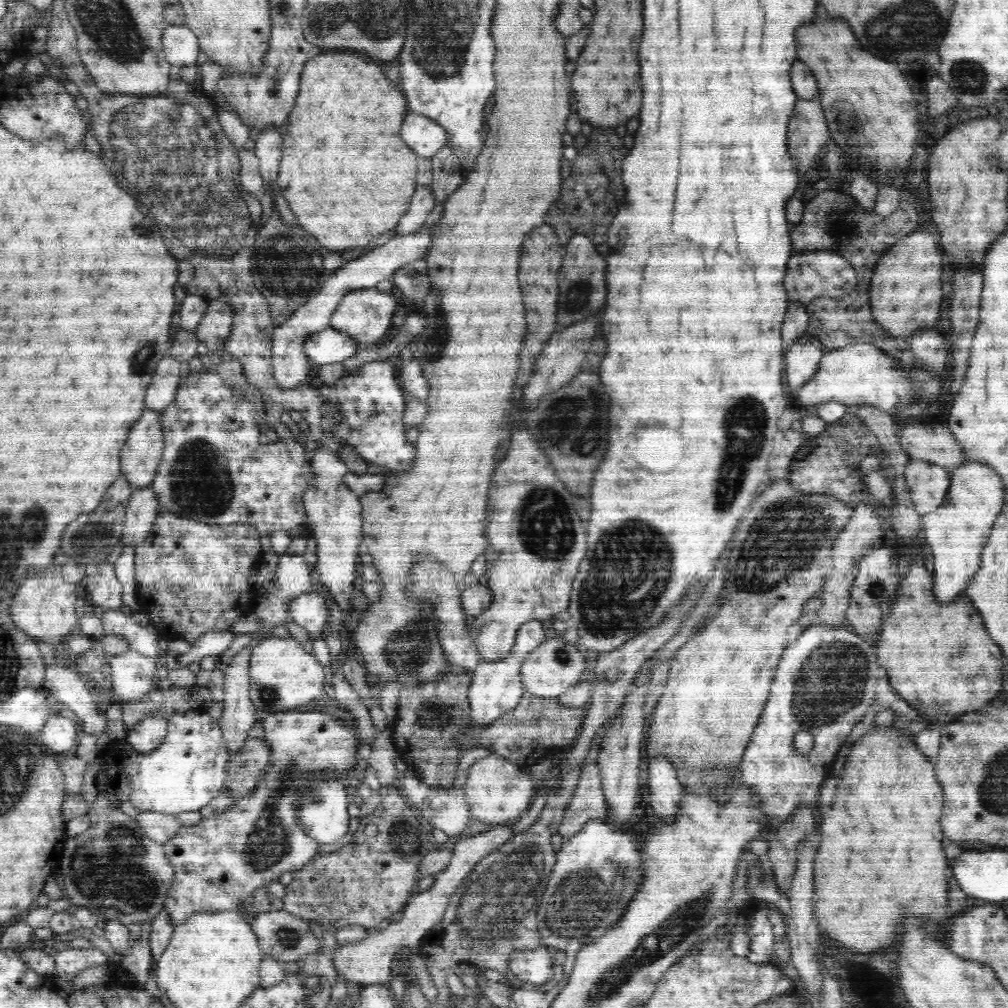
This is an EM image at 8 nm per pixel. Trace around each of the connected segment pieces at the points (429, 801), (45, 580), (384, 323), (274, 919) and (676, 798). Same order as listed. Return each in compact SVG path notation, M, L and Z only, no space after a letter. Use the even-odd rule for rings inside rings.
M407 770L404 778L398 781L398 786L407 800L410 800L410 805L414 806L414 809L418 809L418 813L423 816L422 820L426 820L433 828L442 830L444 834L447 834L450 842L458 839L460 834L466 830L472 816L465 804L465 791L458 788L456 784L452 783L451 786L434 789L434 787L424 784L414 770Z
M32 574L28 580L16 590L12 597L10 614L16 626L30 635L36 642L46 642L59 648L64 646L68 634L78 629L79 620L76 619L76 594L75 584L64 582L58 574Z
M353 289L348 292L329 317L330 326L354 339L363 347L375 347L380 338L390 328L392 316L398 302L392 293L380 292L378 289Z
M282 909L261 912L252 917L252 920L252 931L258 937L259 947L266 955L270 955L278 961L287 963L301 960L322 948L321 940L312 934L309 924L288 911Z
M663 756L649 759L650 807L653 808L653 814L656 812L658 820L664 818L672 822L676 818L684 791L668 759Z

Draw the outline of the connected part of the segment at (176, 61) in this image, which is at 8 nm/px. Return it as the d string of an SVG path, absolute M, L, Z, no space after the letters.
M188 25L166 26L161 41L164 58L170 65L182 68L201 63L199 38Z

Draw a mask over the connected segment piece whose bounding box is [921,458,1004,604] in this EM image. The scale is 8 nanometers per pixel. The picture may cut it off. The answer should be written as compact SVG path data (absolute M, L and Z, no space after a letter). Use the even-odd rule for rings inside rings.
M964 459L963 466L958 467L951 472L951 486L947 488L946 500L936 508L934 512L930 512L930 516L922 518L922 538L924 543L930 546L930 550L934 560L933 582L932 588L933 598L938 602L954 602L962 592L969 588L972 576L979 570L979 564L982 560L982 552L984 545L988 542L990 532L992 532L992 524L996 522L996 516L1000 516L1000 504L1004 504L1004 496L1000 496L1000 480L996 480L994 470L988 466L983 466L980 462L973 462L972 459Z

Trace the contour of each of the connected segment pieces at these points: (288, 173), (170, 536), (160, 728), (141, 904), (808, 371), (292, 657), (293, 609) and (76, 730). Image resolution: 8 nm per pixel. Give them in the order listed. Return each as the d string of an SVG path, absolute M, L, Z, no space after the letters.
M332 52L320 54L304 66L300 88L284 136L286 148L278 174L280 192L288 200L298 224L316 236L330 252L366 246L376 236L398 226L417 189L416 160L419 156L398 136L408 114L406 98L384 78L376 64Z
M160 512L156 521L153 523L152 529L149 530L148 536L141 541L140 544L135 546L135 582L137 590L137 601L139 604L139 611L147 613L150 617L151 625L159 632L160 638L164 641L168 640L187 640L190 646L196 644L196 640L210 632L215 630L216 632L230 631L232 624L247 613L252 613L256 606L257 594L254 591L252 583L250 583L250 574L256 566L256 560L260 558L261 546L260 546L259 530L256 530L256 526L247 523L236 522L234 525L224 525L224 528L218 528L218 525L208 525L207 522L196 521L193 518L184 518L181 514L174 514L172 512Z
M160 716L142 717L127 732L127 746L133 753L145 755L156 750L167 736L168 719Z
M98 795L87 812L89 828L74 837L68 838L60 862L62 872L61 887L71 903L92 911L105 921L117 921L122 925L151 923L165 908L169 886L172 885L173 867L167 860L162 844L143 834L137 819L131 819L114 806L107 796Z
M794 344L785 352L785 368L788 385L792 391L801 390L816 375L824 352L814 344Z
M264 638L252 649L249 667L249 697L257 712L282 712L302 706L328 690L326 678L328 669L308 654L294 638Z
M314 591L300 594L289 604L290 619L303 626L312 640L321 636L328 611L324 597Z
M52 716L45 722L41 734L38 736L45 750L53 754L66 755L66 752L78 744L81 735L80 726L76 722L63 716Z

